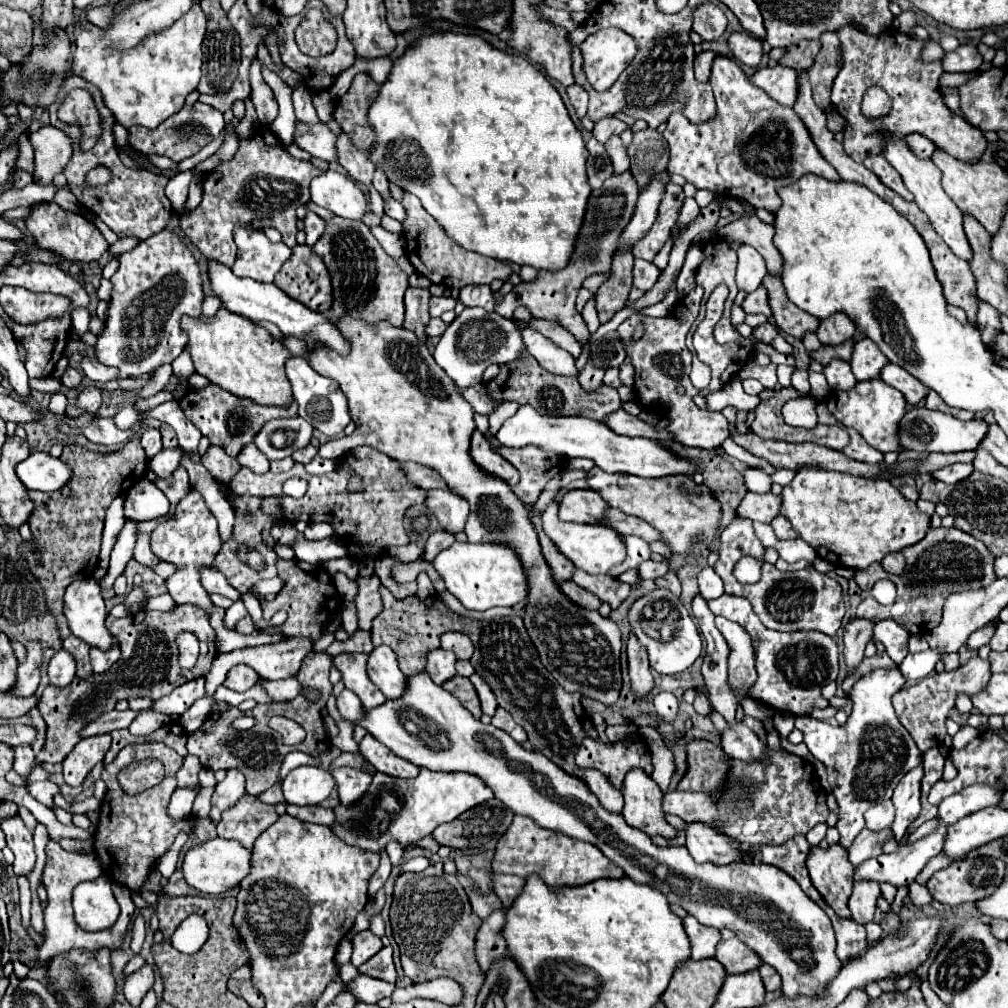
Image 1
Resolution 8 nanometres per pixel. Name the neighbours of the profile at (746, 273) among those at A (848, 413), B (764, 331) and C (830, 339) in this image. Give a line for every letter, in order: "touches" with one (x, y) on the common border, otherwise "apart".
A: apart
B: apart
C: apart

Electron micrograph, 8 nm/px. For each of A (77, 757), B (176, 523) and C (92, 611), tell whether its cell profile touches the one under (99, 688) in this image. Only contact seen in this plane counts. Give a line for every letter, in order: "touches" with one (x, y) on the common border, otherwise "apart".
A: touches (71, 749)
B: touches (202, 609)
C: touches (110, 630)

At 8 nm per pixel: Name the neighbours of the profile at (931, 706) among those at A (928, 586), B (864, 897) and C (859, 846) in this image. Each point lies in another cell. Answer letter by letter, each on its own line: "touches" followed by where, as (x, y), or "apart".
A: apart
B: apart
C: apart

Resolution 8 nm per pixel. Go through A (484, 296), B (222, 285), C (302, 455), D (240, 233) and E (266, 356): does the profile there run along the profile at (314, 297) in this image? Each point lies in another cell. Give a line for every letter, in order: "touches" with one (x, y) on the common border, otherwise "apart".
A: apart
B: touches (296, 300)
C: apart
D: touches (282, 266)
E: apart

